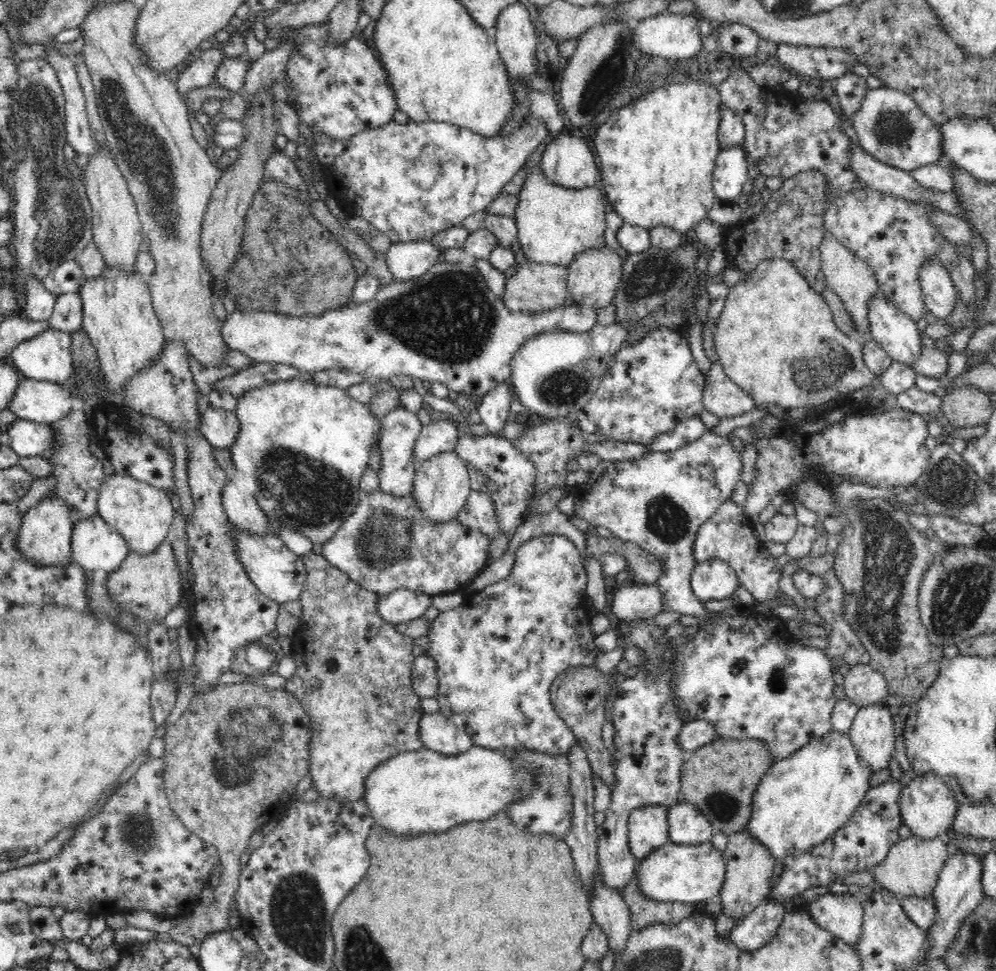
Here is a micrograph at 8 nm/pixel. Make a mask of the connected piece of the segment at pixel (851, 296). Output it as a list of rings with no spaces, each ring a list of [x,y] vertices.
[[[826,234],[820,242],[821,270],[826,276],[827,287],[832,289],[844,303],[846,310],[852,317],[855,330],[860,334],[870,332],[868,319],[868,304],[872,296],[880,290],[873,270],[867,262],[860,260],[856,253],[852,253],[833,234]]]

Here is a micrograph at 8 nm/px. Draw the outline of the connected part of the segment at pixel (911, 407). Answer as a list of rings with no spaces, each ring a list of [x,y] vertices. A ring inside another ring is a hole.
[[[912,387],[896,395],[899,408],[918,413],[924,418],[938,418],[942,415],[942,397]]]

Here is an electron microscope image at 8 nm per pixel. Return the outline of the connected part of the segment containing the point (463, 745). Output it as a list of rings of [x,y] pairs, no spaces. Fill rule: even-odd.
[[[424,713],[419,718],[419,737],[423,748],[441,754],[464,754],[475,744],[465,730],[452,724],[442,713]]]

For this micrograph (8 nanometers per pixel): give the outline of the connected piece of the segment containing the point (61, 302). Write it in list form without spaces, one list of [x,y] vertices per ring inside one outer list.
[[[80,293],[57,295],[52,316],[47,321],[50,329],[69,333],[83,328],[83,302]]]

